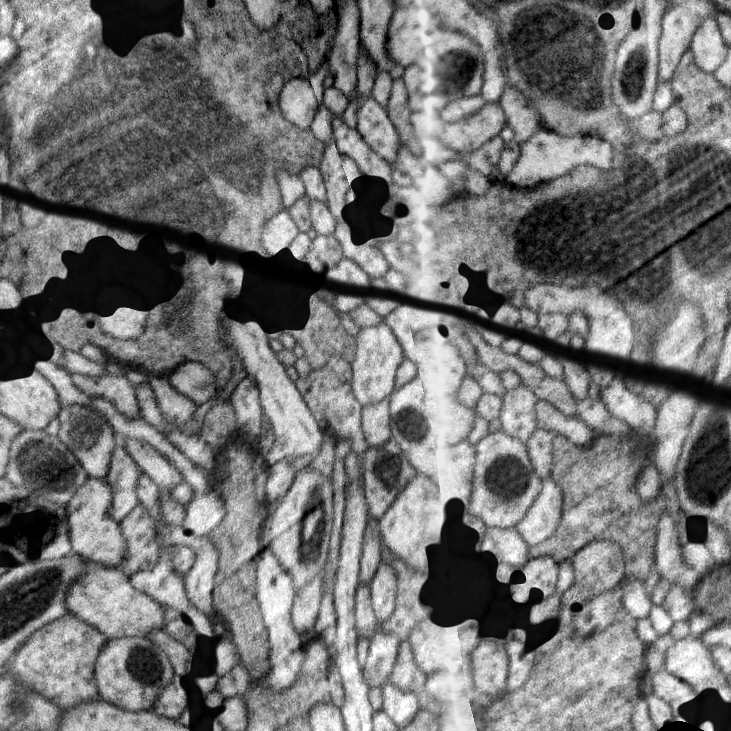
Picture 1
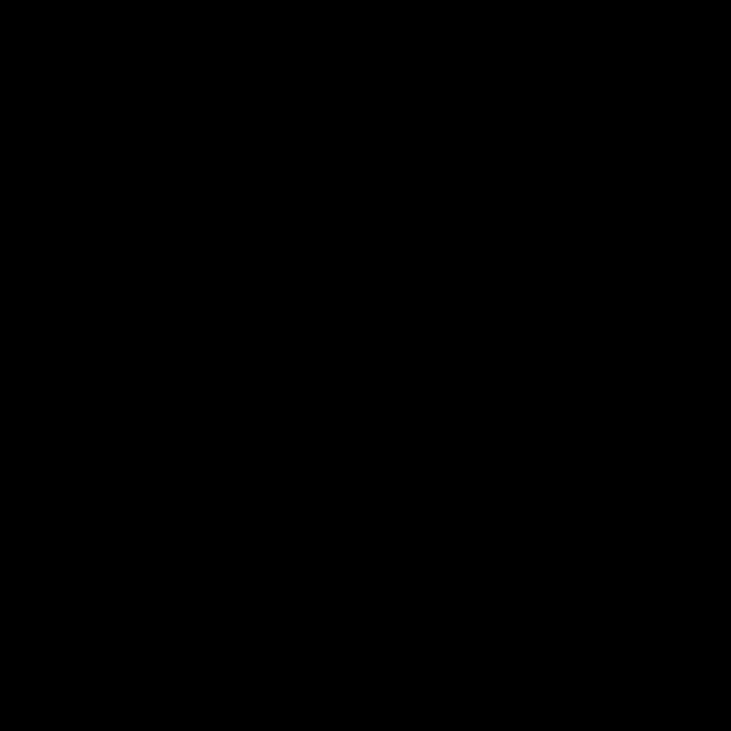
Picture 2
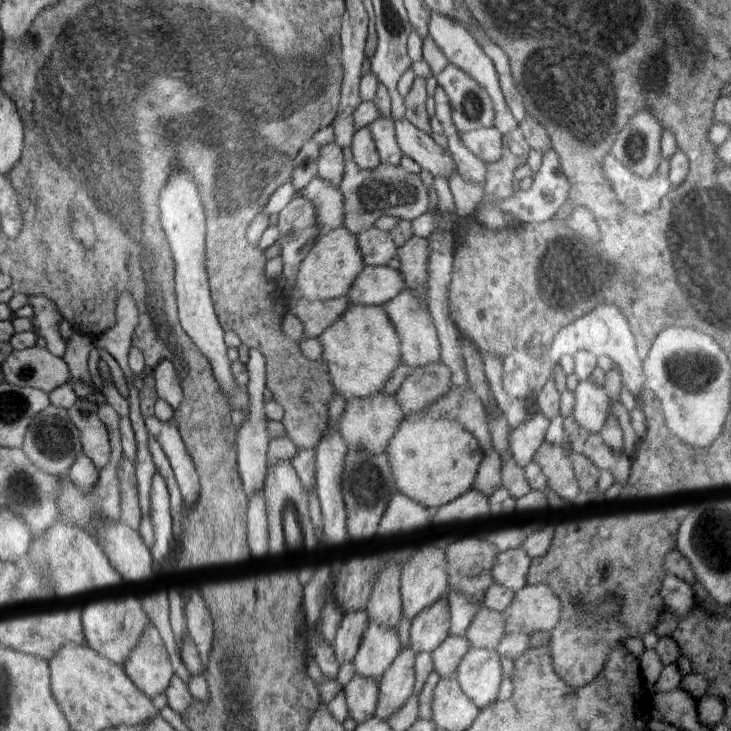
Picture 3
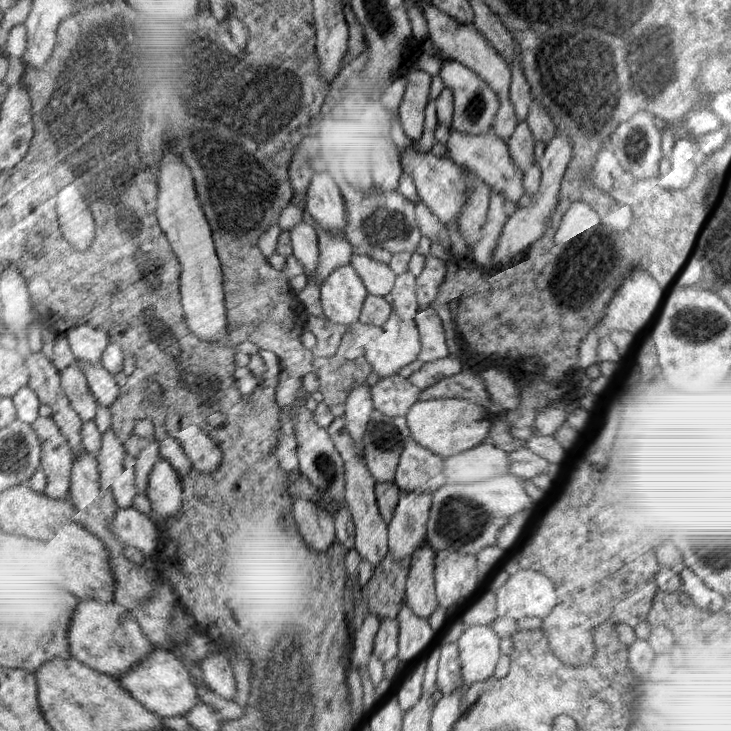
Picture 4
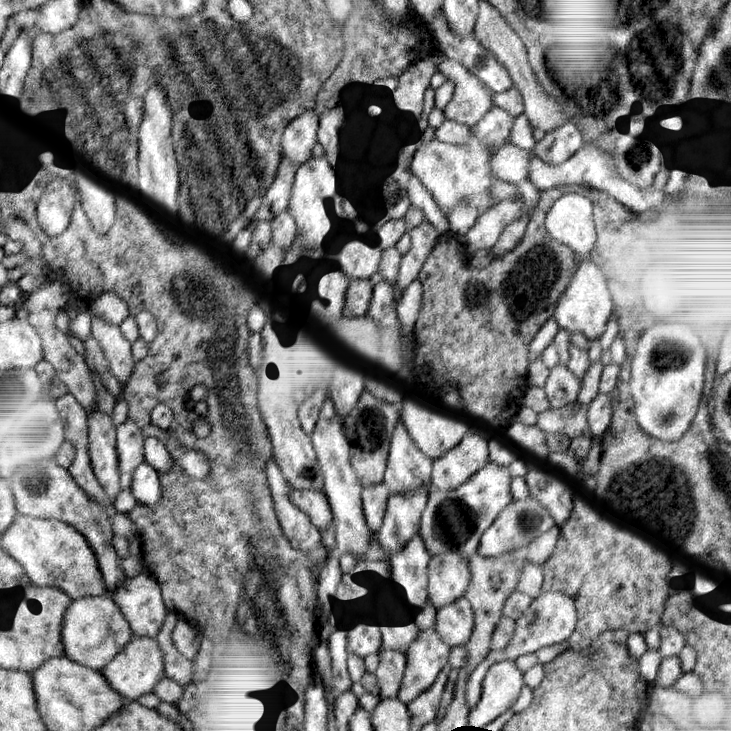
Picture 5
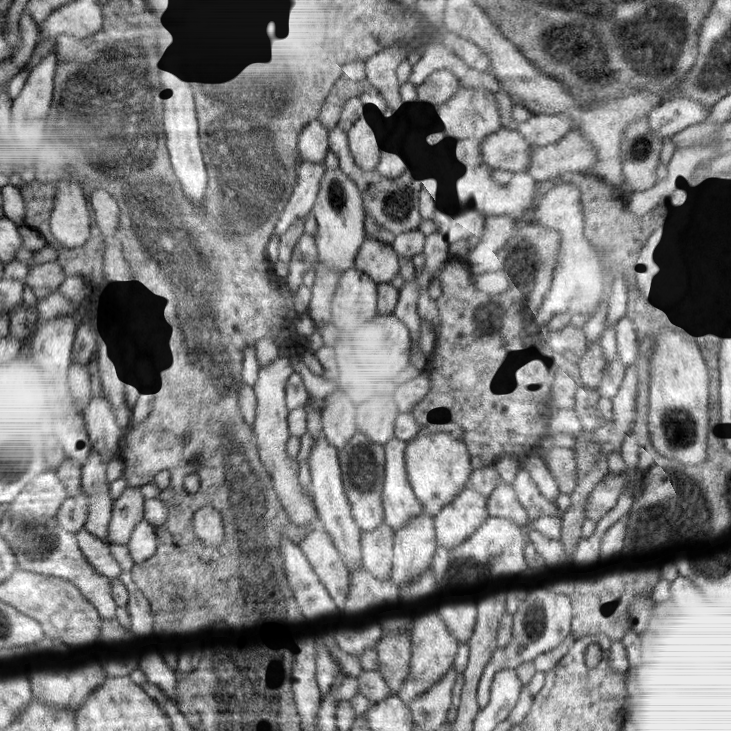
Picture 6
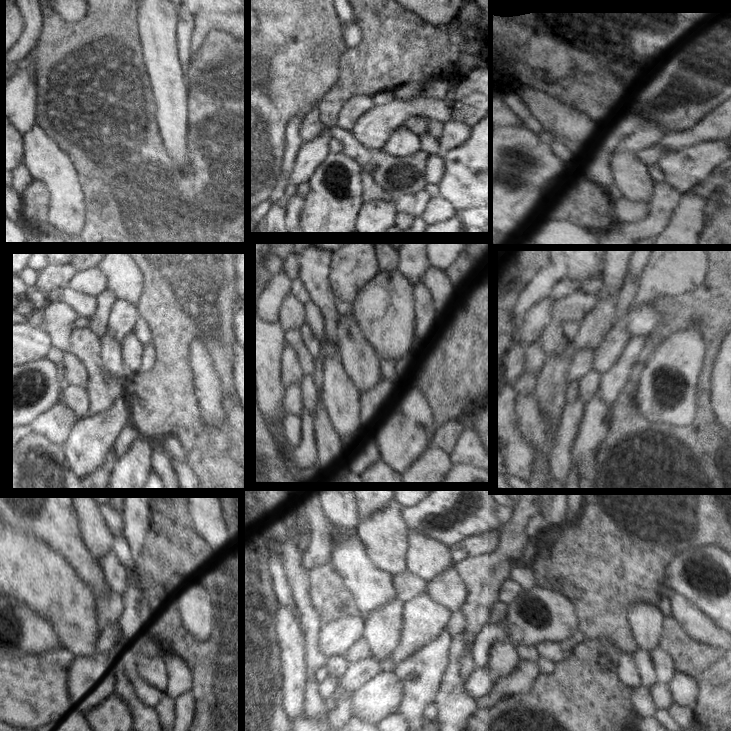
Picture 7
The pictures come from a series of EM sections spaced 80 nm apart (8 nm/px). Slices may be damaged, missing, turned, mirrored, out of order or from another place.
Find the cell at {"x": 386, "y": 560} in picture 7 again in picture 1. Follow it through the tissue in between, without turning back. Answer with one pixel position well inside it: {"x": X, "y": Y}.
{"x": 405, "y": 674}

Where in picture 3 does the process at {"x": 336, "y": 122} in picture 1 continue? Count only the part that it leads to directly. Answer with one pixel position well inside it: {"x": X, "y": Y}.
{"x": 384, "y": 132}

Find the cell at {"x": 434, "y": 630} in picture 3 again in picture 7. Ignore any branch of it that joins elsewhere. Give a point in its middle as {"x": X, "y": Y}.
{"x": 448, "y": 589}

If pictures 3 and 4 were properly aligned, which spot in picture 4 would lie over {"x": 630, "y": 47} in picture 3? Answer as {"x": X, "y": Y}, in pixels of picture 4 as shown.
{"x": 629, "y": 32}

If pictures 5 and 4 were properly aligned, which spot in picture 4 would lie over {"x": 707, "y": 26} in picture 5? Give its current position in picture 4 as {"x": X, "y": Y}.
{"x": 697, "y": 29}

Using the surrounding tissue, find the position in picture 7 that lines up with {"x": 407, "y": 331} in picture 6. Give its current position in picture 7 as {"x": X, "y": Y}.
{"x": 413, "y": 298}

